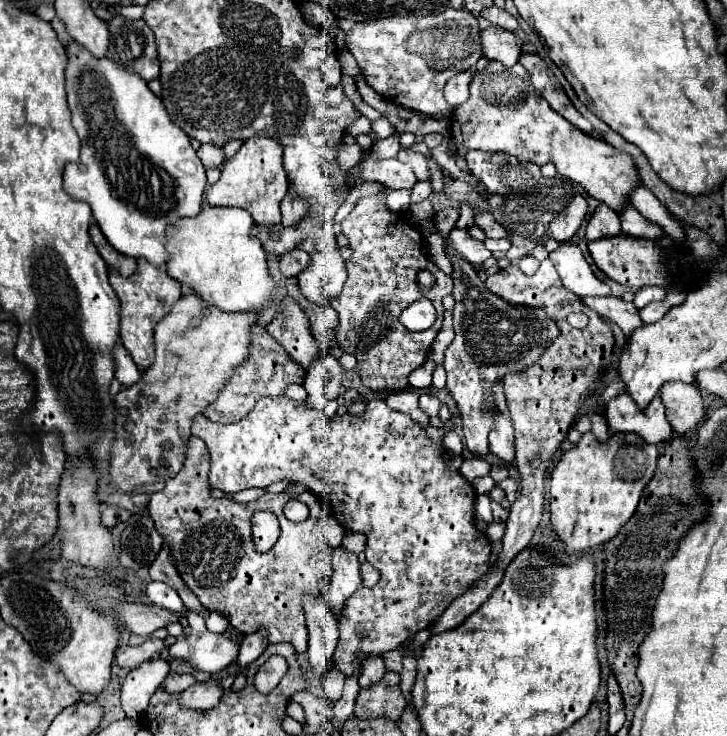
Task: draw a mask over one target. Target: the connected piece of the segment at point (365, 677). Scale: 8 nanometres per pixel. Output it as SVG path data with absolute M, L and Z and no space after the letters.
M370 655L370 659L366 659L366 663L362 663L362 675L360 675L358 683L360 683L360 687L372 685L374 681L380 681L384 673L386 673L386 667L384 667L382 657Z

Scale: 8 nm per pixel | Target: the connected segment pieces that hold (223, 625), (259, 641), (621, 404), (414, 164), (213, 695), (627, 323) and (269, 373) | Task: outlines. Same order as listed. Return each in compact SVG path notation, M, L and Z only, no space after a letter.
M210 613L206 617L206 629L210 629L212 633L224 633L228 629L228 619L218 613Z
M258 631L252 635L246 635L240 643L240 653L238 653L238 665L240 667L248 667L250 663L254 663L266 649L266 633Z
M630 395L614 397L606 407L608 427L614 433L636 433L646 443L668 443L674 435L660 397L654 397L652 403L640 411Z
M400 149L398 159L400 159L402 163L408 163L408 165L414 169L414 173L416 173L416 177L418 177L420 181L430 181L428 159L426 159L422 153L414 153L414 151L404 151L404 149Z
M224 669L222 673L218 673L218 675L214 675L214 677L212 677L210 681L206 681L206 683L196 683L196 685L188 687L186 691L178 693L178 703L180 703L180 707L184 707L184 709L198 709L198 711L206 711L206 709L216 707L218 701L220 701L220 697L222 697L222 689L216 685L216 679L218 679L220 675L224 675L224 673L226 673L226 669Z
M598 295L598 297L586 297L582 299L582 303L590 309L594 309L600 317L612 319L620 325L620 329L624 331L624 335L628 337L636 327L642 325L638 311L632 303L622 301L620 297L614 295Z
M262 325L252 327L252 343L250 343L250 355L246 361L242 361L236 367L236 373L232 375L230 383L222 387L218 399L210 403L210 407L204 411L204 415L218 423L232 423L248 415L248 411L254 407L256 399L266 395L282 395L284 389L292 383L302 383L306 371L292 363L288 355L284 355L284 349L266 333Z

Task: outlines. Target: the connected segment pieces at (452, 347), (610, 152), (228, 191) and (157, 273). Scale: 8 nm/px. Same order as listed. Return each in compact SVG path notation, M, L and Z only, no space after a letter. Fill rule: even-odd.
M446 247L448 259L454 265L454 341L446 349L444 369L448 375L448 391L452 393L458 413L462 417L466 449L474 457L486 457L490 453L488 433L494 427L494 415L498 413L494 397L490 393L492 385L504 379L508 373L524 371L526 367L538 363L546 347L558 337L558 327L548 319L548 315L538 307L514 307L498 295L486 291L484 281L478 279L476 269L462 259L456 251Z
M490 61L480 73L474 73L470 89L470 99L464 107L458 107L462 113L454 109L454 115L450 117L452 137L458 137L458 131L462 135L462 141L456 143L456 153L462 159L466 159L468 151L478 149L486 153L514 155L518 161L530 161L540 167L554 163L560 175L582 185L590 197L616 211L622 209L628 201L628 193L640 183L632 157L610 147L604 139L582 133L560 117L534 89L530 75L520 63L504 67L502 63ZM484 103L490 105L490 109L484 109Z
M252 137L242 143L240 151L222 165L220 179L206 191L210 207L240 207L246 209L256 225L276 225L282 221L280 201L288 191L288 177L282 169L282 145L268 137Z
M138 259L138 271L130 277L122 277L118 271L110 269L110 285L116 291L122 303L122 321L120 321L120 337L122 345L132 355L134 363L140 371L148 369L154 363L154 327L166 315L166 309L180 299L180 283L174 281L164 269L152 267L146 259Z

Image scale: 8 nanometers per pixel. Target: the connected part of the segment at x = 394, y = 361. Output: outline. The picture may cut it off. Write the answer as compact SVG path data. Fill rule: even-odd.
M360 199L360 203L354 207L354 211L340 223L340 231L348 237L350 241L350 249L354 251L352 257L348 259L348 279L340 291L340 295L332 301L332 307L338 313L338 327L334 329L336 335L336 343L344 353L352 353L358 359L358 375L362 379L362 383L374 391L404 391L408 387L408 375L410 371L414 371L416 367L420 367L426 361L428 349L432 345L432 341L436 339L438 331L442 329L442 319L444 319L444 307L442 307L442 297L452 293L452 283L450 283L450 275L444 275L436 263L426 255L424 251L424 239L420 235L420 231L412 229L412 225L406 224L406 229L401 229L401 216L388 211L388 207L384 205L382 199ZM420 269L428 269L434 273L436 277L436 285L432 291L426 293L426 297L434 303L436 307L436 323L420 333L408 331L402 323L400 323L400 313L414 303L416 299L422 297L418 283L416 283L416 273Z

